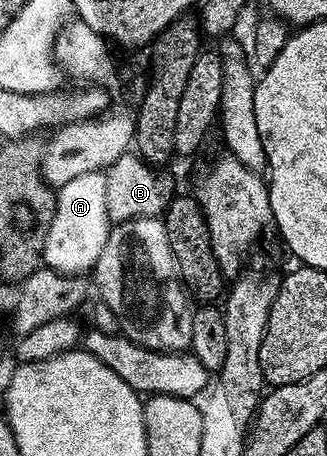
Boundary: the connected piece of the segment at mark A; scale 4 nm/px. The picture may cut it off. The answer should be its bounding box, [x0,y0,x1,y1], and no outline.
[43,172,110,276]

